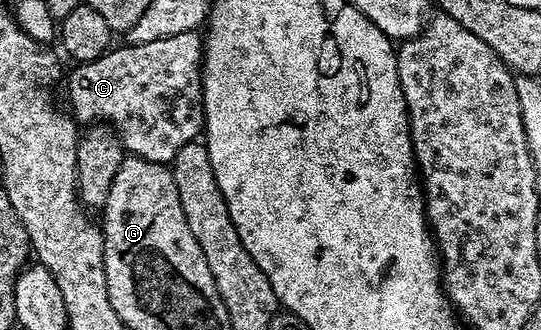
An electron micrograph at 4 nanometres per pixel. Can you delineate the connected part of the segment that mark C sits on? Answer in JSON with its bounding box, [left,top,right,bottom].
[67,30,205,164]

